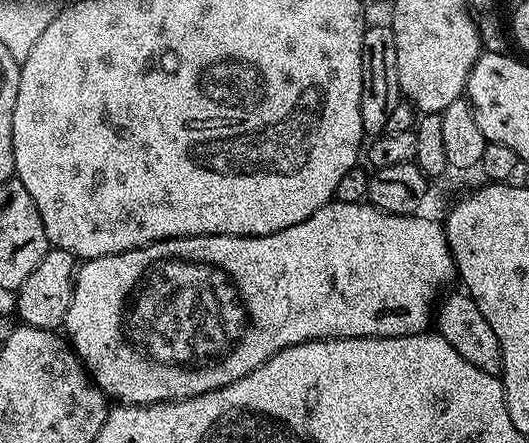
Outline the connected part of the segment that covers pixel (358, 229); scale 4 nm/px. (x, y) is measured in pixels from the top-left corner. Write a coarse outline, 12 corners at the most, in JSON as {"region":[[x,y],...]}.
{"region":[[330,200],[78,266],[66,340],[125,405],[290,345],[404,337],[442,224]]}

